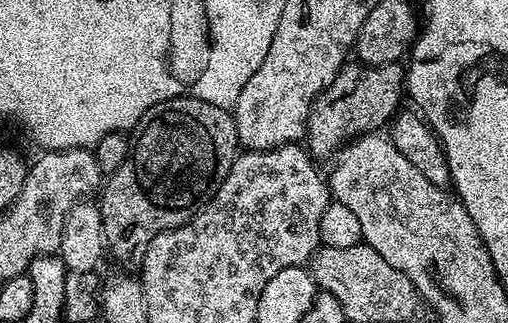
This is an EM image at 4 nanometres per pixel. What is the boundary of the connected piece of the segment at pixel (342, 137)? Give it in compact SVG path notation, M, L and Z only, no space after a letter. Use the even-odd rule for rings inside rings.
M391 62L381 66L348 65L341 65L340 71L334 76L332 83L317 96L312 104L312 111L308 114L306 149L313 159L331 159L341 146L351 142L352 139L359 138L361 134L370 134L387 127L396 111L401 109L400 97L403 99L406 94L406 70L400 62Z

